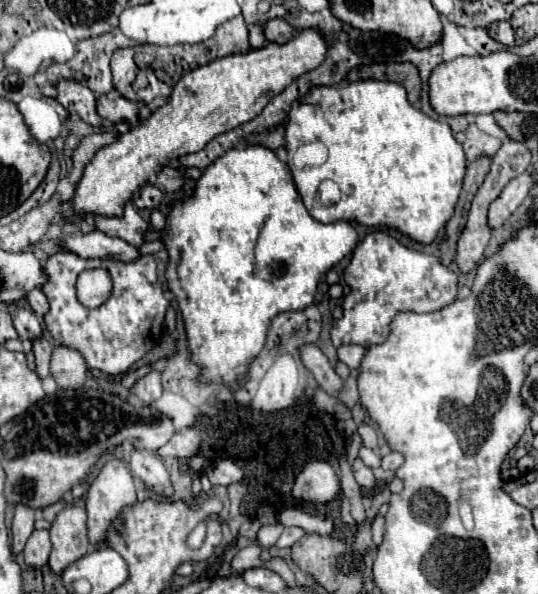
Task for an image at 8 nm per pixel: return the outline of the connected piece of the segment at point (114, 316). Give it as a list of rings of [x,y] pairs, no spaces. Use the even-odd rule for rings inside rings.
[[[59,252],[47,258],[45,274],[49,280],[41,286],[49,300],[49,312],[43,316],[47,332],[63,346],[77,348],[89,368],[97,368],[105,374],[125,374],[135,362],[139,362],[151,348],[155,348],[165,330],[165,314],[169,300],[163,296],[161,284],[157,284],[157,266],[153,256],[139,256],[129,264],[121,262],[91,262],[71,252]],[[85,268],[105,268],[113,278],[113,294],[99,308],[85,308],[77,300],[77,276]]]

